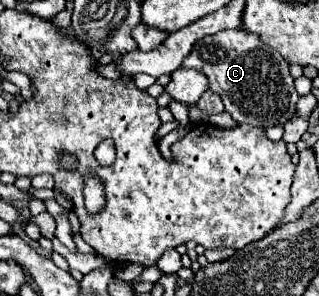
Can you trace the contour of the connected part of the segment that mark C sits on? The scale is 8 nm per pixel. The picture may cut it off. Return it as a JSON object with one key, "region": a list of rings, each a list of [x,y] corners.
{"region":[[[223,30],[195,42],[191,54],[183,62],[185,68],[201,70],[209,78],[211,92],[219,94],[225,112],[237,124],[251,126],[283,126],[297,112],[299,94],[289,74],[289,62],[261,42],[261,38],[247,30]]]}

